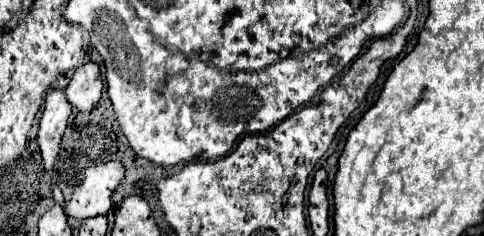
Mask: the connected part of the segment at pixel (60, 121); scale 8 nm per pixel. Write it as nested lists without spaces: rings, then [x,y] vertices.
[[[50,90],[46,96],[46,104],[44,104],[44,112],[40,116],[40,126],[38,126],[38,146],[40,146],[40,154],[44,160],[44,172],[50,178],[52,184],[52,194],[58,202],[64,202],[62,198],[62,190],[56,184],[58,178],[54,176],[54,164],[56,158],[60,154],[60,142],[66,130],[66,122],[70,116],[70,104],[64,96],[62,90]]]

